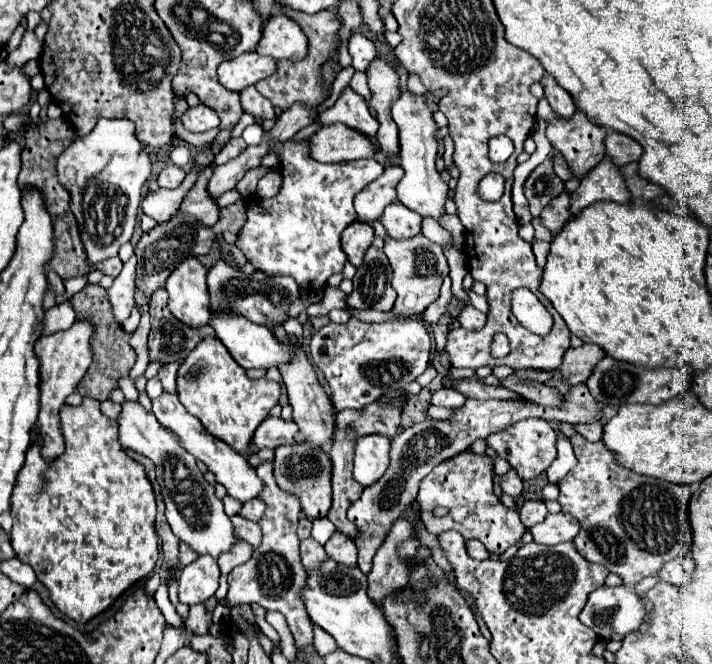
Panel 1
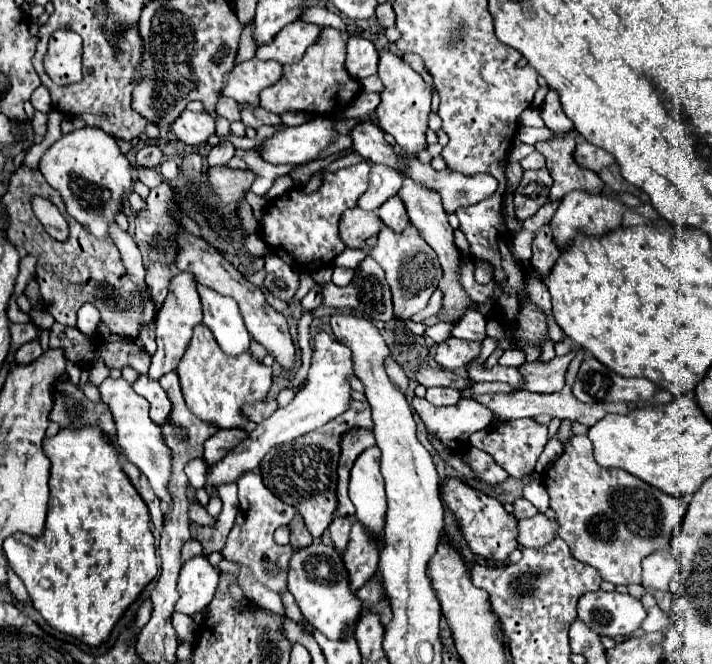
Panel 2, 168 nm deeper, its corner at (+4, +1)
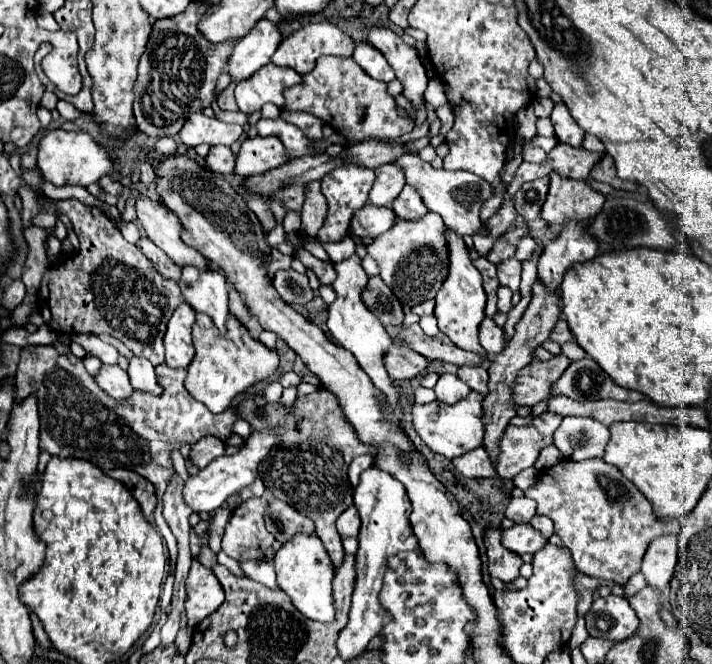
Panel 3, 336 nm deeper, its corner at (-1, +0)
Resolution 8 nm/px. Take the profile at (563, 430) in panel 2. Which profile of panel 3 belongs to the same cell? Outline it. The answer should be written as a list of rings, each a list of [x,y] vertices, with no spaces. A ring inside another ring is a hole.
[[[565,417],[553,435],[557,449],[571,461],[603,457],[607,441],[609,429],[589,417]]]

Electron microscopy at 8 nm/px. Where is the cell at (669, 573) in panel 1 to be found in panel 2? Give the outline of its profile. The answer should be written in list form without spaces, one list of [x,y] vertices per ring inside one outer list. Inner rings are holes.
[[[670,550],[652,552],[642,560],[642,586],[668,592],[670,580],[678,572],[676,556]]]

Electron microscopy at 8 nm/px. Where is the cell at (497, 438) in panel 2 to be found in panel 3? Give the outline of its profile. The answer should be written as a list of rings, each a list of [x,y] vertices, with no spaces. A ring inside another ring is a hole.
[[[543,413],[535,417],[531,425],[515,427],[507,425],[501,435],[501,453],[497,455],[497,473],[503,479],[513,479],[523,469],[531,467],[541,449],[553,443],[553,433],[561,425],[561,417],[553,413]]]

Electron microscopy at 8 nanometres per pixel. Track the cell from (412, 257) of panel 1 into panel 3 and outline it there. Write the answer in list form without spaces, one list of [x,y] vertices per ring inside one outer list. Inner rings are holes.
[[[429,211],[419,221],[397,221],[387,233],[379,235],[371,245],[367,245],[367,253],[381,269],[381,279],[395,293],[403,307],[415,307],[427,299],[433,299],[437,289],[447,279],[449,257],[441,235],[443,227],[441,215]]]

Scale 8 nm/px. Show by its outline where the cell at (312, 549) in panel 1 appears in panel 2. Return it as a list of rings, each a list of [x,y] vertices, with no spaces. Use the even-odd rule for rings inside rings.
[[[294,516],[292,522],[288,524],[288,528],[290,528],[290,546],[292,546],[294,550],[296,550],[296,548],[304,548],[304,546],[308,546],[308,544],[314,542],[314,538],[312,538],[310,532],[306,530],[306,526],[304,526],[304,522],[302,522],[300,516]]]

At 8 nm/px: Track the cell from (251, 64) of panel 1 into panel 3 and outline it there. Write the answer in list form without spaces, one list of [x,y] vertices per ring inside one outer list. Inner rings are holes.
[[[267,63],[249,81],[241,81],[235,89],[237,105],[243,113],[251,115],[259,111],[265,103],[275,103],[283,107],[283,89],[301,83],[301,75],[289,67],[277,67]]]

